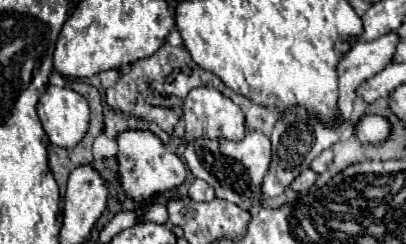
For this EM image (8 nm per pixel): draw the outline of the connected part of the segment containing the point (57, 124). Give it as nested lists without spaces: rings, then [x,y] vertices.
[[[49,86],[39,98],[37,112],[51,144],[73,148],[83,140],[89,126],[89,104],[79,92]]]

